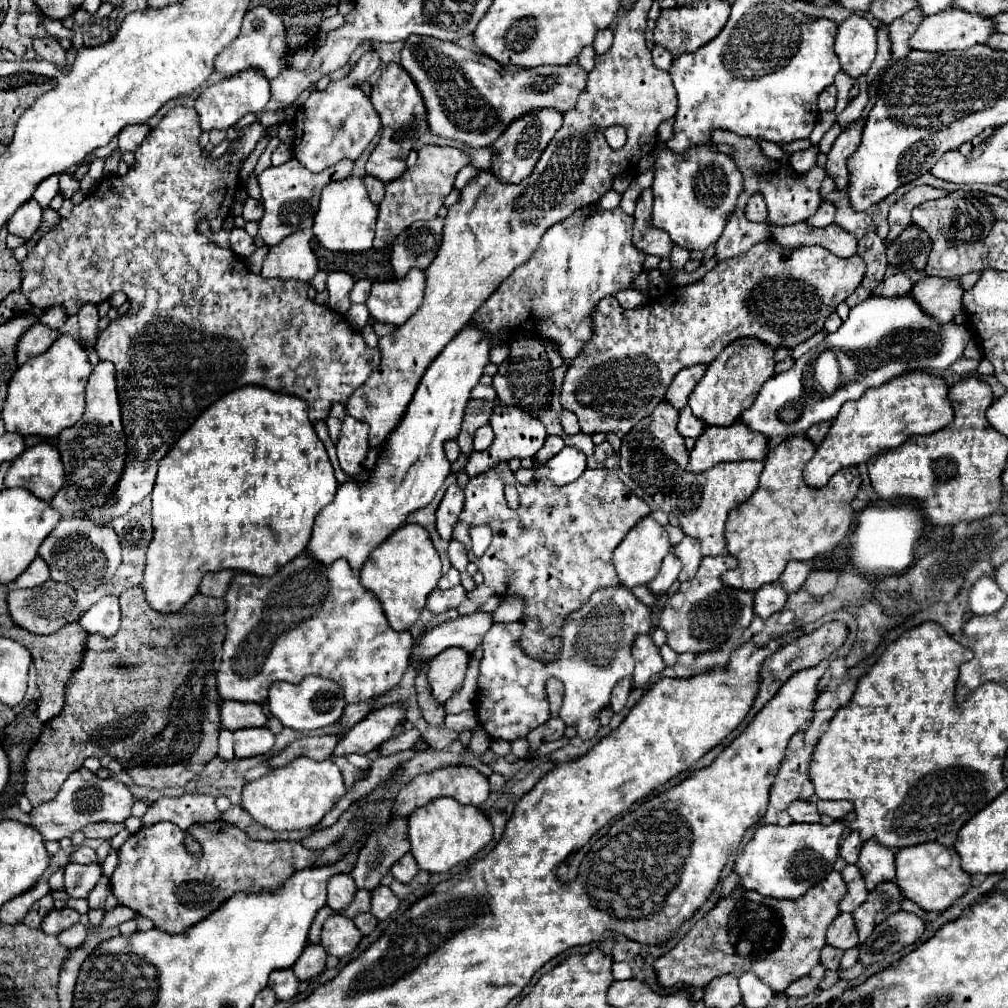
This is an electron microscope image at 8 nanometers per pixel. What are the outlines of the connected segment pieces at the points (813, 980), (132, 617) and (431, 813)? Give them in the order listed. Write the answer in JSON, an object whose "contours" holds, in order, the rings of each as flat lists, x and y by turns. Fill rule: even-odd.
{"contours":[[[817,965,809,975,805,975,799,981,793,981,789,985,789,989,783,991,783,995,787,995,787,997,803,997,803,995,811,993,813,989,817,989,817,985,823,979,823,975,825,975,825,967,823,965]],[[131,587,127,591,121,593,121,611,123,611,123,621,121,627,117,631,115,637,111,639,103,639,101,635,89,635,87,637,87,651,83,653,83,661,81,667,73,673,73,677,69,679,67,687,65,687,65,709,53,717,51,721,45,723,37,743,33,745,33,749,29,751,27,757,27,779,25,779,25,797,31,801,33,807,51,801,61,785,65,783,65,779,69,777,69,773,77,771,83,767,83,761,87,757,113,757,117,759,125,773,141,787,151,787,151,789,161,789,161,787,177,787,177,785,185,785,189,783,203,767,205,763,209,763,213,757,217,757,217,737,219,737,219,695,217,695,217,669,221,663,221,645,225,639,225,599,215,599,215,597,207,597,197,593,179,613,157,613,153,611,143,595,141,587]],[[437,797,409,817,411,853,421,871,445,873,451,867,469,861,493,839,493,825,475,805,461,805,453,797]]]}

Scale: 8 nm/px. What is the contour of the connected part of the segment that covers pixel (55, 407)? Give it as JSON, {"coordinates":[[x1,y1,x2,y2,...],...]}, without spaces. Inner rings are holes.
{"coordinates":[[61,335,47,353,37,355,23,363,11,383,3,409,5,429,11,433,57,437,63,429,79,421,85,409,85,385,93,367,87,359,87,351,71,335]]}

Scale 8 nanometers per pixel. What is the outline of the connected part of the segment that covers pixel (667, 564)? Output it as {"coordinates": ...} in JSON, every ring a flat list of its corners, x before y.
{"coordinates":[[667,555,663,565,661,565,661,569,659,569,659,573,657,573,657,577,653,581,649,581,649,585,647,585,649,591,653,595,657,595,657,597,665,595,671,589,671,585,677,581,679,571,681,571,679,559,675,555]]}

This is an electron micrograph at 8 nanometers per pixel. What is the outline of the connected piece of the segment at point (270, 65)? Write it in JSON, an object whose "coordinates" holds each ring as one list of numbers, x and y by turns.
{"coordinates":[[259,5,245,13,239,37,215,57,215,69,221,71,225,77,233,77,245,69,255,67,261,69,261,73,265,73,265,77,271,79,277,77,277,73,281,73,281,69,285,67,285,55,287,55,287,45,285,45,285,27,281,17]]}

